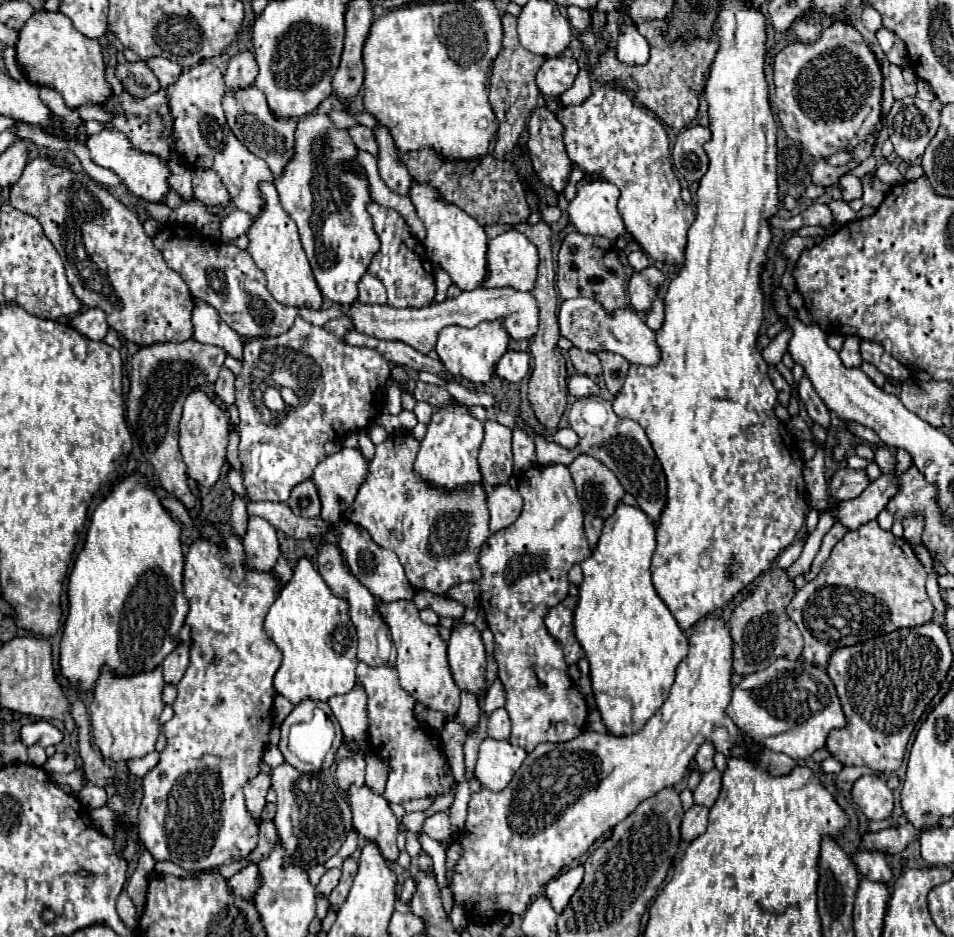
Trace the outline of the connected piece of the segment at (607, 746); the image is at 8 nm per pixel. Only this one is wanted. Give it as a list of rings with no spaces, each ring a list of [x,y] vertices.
[[[709,615],[693,627],[689,637],[689,655],[677,669],[671,693],[641,731],[633,735],[583,731],[577,739],[567,743],[541,743],[525,757],[507,789],[493,793],[483,787],[479,793],[473,793],[465,831],[461,835],[463,855],[455,867],[451,883],[455,903],[479,917],[493,917],[499,911],[509,911],[513,915],[523,913],[531,903],[529,897],[541,893],[563,867],[569,867],[573,859],[581,857],[603,833],[623,821],[641,801],[653,797],[665,787],[681,783],[705,741],[713,743],[717,751],[729,757],[729,749],[741,739],[739,727],[725,713],[733,693],[731,669],[733,639],[729,637],[729,625],[725,619]]]

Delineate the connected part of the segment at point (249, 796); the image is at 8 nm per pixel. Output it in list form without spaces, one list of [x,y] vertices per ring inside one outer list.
[[[259,773],[257,777],[253,777],[247,785],[245,785],[245,801],[247,801],[247,809],[251,811],[251,815],[255,815],[255,823],[261,823],[261,811],[265,807],[265,795],[271,787],[271,779],[269,775]]]

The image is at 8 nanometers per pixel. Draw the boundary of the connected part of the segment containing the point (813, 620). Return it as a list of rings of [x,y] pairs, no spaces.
[[[877,521],[849,531],[831,551],[821,573],[797,591],[787,607],[803,639],[803,659],[813,667],[829,665],[833,649],[865,643],[885,633],[925,625],[933,617],[933,603],[925,591],[927,571],[905,539],[883,531]]]

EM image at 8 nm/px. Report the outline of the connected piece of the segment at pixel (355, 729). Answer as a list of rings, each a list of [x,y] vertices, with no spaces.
[[[355,685],[347,695],[337,695],[329,699],[329,707],[335,719],[341,725],[345,739],[363,741],[367,735],[367,713],[365,713],[367,695],[361,685]]]

